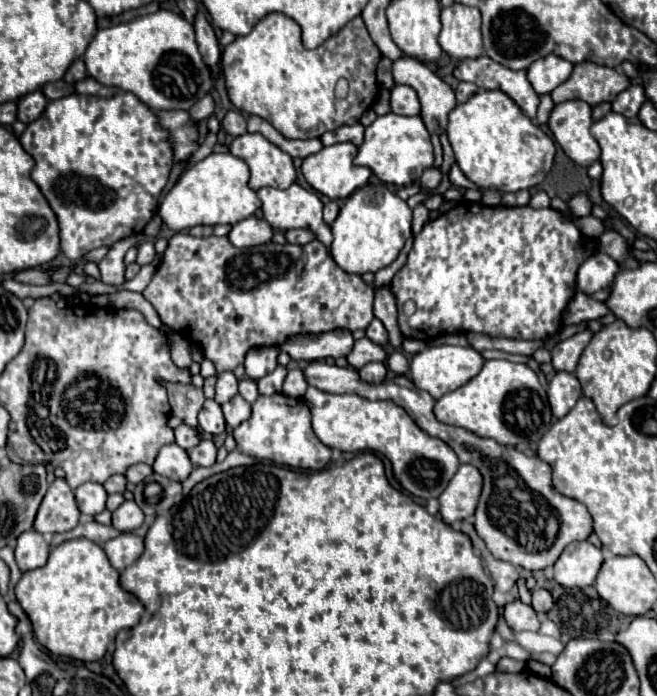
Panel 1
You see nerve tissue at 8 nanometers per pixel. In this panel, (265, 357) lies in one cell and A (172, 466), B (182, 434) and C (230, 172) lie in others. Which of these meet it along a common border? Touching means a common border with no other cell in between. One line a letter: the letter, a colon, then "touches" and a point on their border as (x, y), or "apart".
A: apart
B: apart
C: apart

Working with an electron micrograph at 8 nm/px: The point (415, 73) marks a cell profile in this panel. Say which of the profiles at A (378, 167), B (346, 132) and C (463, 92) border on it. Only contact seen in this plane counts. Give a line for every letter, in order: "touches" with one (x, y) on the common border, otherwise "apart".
A: touches (424, 124)
B: apart
C: touches (454, 96)

